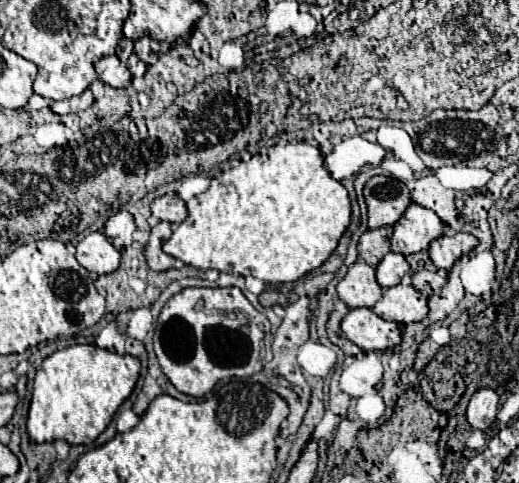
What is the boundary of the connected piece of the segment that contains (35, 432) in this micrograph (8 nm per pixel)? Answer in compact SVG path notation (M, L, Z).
M73 345L49 355L35 375L33 397L27 417L27 431L31 441L45 443L55 439L65 439L69 445L89 445L93 443L105 427L111 423L119 405L131 395L141 371L141 361L133 355L119 355L115 351L101 349L97 345Z

